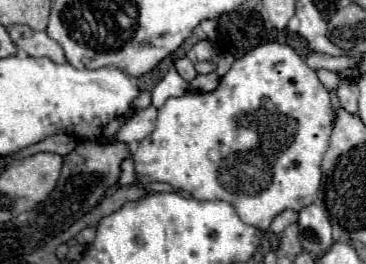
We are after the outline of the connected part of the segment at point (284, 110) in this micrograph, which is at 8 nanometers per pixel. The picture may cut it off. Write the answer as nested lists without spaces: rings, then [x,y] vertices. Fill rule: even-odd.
[[[263,43],[263,45],[255,47],[253,51],[249,51],[247,55],[243,55],[241,59],[237,59],[233,63],[233,67],[227,71],[227,75],[221,77],[221,83],[219,83],[219,87],[215,91],[211,91],[211,93],[189,91],[183,97],[171,97],[171,99],[165,101],[165,105],[159,109],[159,117],[157,117],[157,125],[155,125],[153,133],[147,135],[143,141],[139,141],[139,147],[135,151],[135,173],[137,173],[137,179],[141,183],[149,183],[149,181],[169,183],[171,187],[177,187],[177,189],[189,193],[195,201],[223,199],[223,201],[239,207],[241,195],[243,195],[243,209],[235,209],[239,213],[241,221],[261,229],[261,231],[267,231],[271,221],[279,213],[283,213],[285,209],[301,211],[303,207],[315,203],[317,189],[320,188],[322,178],[321,159],[323,159],[323,153],[329,147],[329,137],[331,137],[331,131],[333,131],[333,123],[335,123],[335,115],[333,115],[331,93],[319,83],[317,73],[313,69],[309,69],[305,65],[305,61],[289,45],[283,45],[283,43]]]

